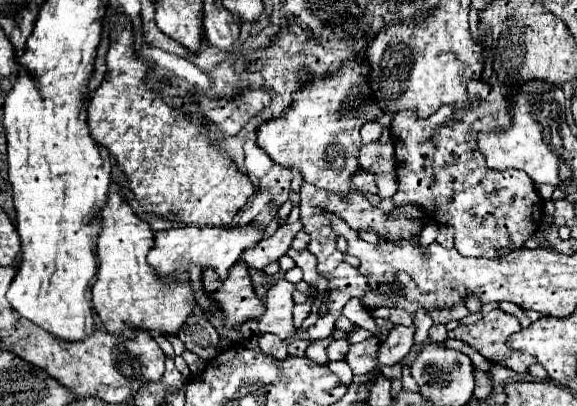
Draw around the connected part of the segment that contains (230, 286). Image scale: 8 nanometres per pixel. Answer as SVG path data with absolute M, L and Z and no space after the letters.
M242 263L234 265L222 287L208 293L208 297L216 301L216 305L220 307L224 327L232 327L232 325L238 327L248 319L262 317L264 313L264 305L256 297L250 283L248 269Z

